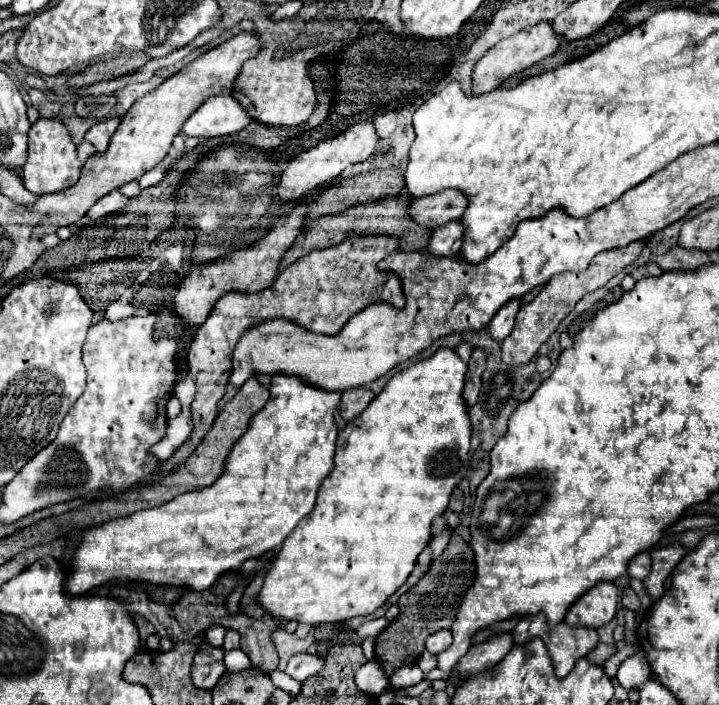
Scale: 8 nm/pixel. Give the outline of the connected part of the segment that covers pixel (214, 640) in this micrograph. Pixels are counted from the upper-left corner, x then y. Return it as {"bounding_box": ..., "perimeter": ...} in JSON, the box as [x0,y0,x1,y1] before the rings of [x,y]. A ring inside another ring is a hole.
{"bounding_box":[207,627,225,647],"perimeter":[[[211,627],[207,633],[207,641],[213,645],[213,647],[221,647],[223,645],[223,637],[225,637],[225,629],[223,627]]]}

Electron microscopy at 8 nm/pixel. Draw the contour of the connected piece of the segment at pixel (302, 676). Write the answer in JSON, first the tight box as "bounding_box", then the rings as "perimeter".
{"bounding_box":[285,653,325,681],"perimeter":[[[299,653],[299,655],[293,655],[287,663],[287,669],[285,673],[291,675],[293,679],[297,681],[305,681],[307,677],[315,675],[317,671],[321,671],[325,665],[325,661],[317,655],[309,655],[309,653]]]}

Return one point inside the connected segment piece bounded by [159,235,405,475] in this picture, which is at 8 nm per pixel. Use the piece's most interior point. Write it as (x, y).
(323, 290)

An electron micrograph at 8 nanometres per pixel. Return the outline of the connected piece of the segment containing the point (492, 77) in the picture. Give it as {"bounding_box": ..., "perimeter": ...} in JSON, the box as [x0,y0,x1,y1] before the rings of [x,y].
{"bounding_box":[473,23,561,95],"perimeter":[[[549,23],[533,25],[531,29],[519,31],[513,37],[507,37],[507,39],[499,41],[495,47],[491,47],[475,63],[475,69],[473,69],[473,95],[481,95],[481,93],[489,93],[489,91],[497,89],[505,79],[509,79],[509,77],[521,73],[523,69],[533,67],[541,59],[553,55],[559,49],[559,43],[561,43],[561,35],[557,35]]]}

